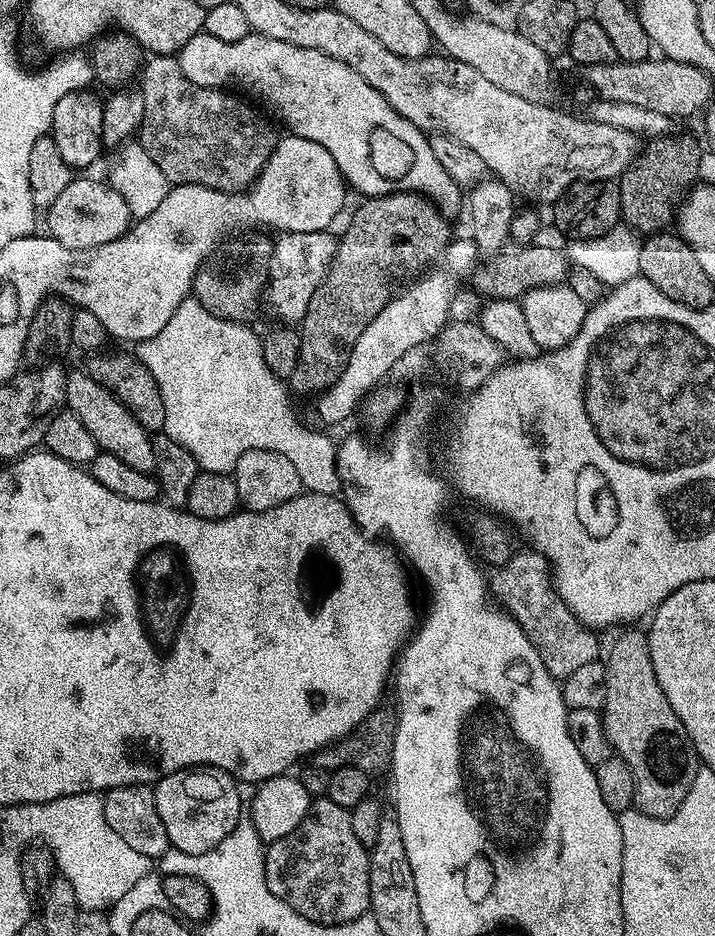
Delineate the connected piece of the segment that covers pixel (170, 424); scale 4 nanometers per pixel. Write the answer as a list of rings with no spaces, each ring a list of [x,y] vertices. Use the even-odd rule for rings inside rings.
[[[195,298],[183,301],[170,321],[150,340],[141,341],[136,355],[153,374],[162,393],[166,413],[163,433],[191,452],[197,467],[205,472],[231,473],[237,458],[252,449],[274,450],[290,459],[305,491],[337,495],[341,491],[337,473],[337,443],[328,435],[304,428],[290,412],[287,385],[266,366],[262,340],[241,321],[214,315]]]

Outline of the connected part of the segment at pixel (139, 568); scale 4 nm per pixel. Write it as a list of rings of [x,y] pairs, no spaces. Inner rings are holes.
[[[160,540],[160,545],[150,546],[146,554],[136,556],[128,580],[132,580],[132,600],[137,600],[141,614],[148,618],[160,615],[164,620],[174,619],[175,630],[184,629],[184,620],[192,616],[192,600],[196,600],[196,580],[192,580],[192,564],[188,564],[188,556],[184,556],[180,544]]]

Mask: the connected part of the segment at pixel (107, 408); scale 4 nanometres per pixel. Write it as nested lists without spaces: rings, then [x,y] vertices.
[[[82,370],[67,373],[64,404],[67,411],[74,413],[82,421],[82,426],[90,430],[99,451],[109,452],[114,458],[126,462],[126,466],[134,466],[134,470],[155,473],[152,436],[138,422],[138,418],[134,418],[134,414],[130,414],[130,410],[126,410],[126,406],[122,406],[122,402],[118,402],[114,394],[110,394],[110,390],[98,386],[98,382],[90,378],[90,374]]]

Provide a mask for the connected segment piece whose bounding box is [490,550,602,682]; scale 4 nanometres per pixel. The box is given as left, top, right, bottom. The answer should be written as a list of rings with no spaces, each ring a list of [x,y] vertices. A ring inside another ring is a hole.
[[[517,550],[510,562],[499,565],[490,576],[490,596],[493,601],[522,626],[526,638],[538,651],[546,670],[559,681],[564,681],[574,670],[585,662],[601,659],[600,640],[595,631],[587,628],[566,606],[566,602],[556,593],[552,583],[552,573],[548,559],[535,550]]]

